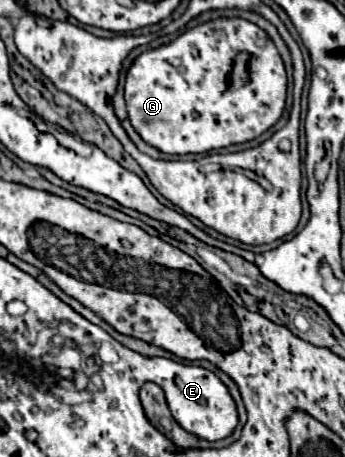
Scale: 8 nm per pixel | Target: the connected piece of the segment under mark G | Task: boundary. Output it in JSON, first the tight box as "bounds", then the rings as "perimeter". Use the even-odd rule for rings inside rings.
{"bounds":[125,19,287,155],"perimeter":[[[217,19],[187,29],[173,43],[139,55],[127,73],[125,101],[133,127],[147,143],[161,149],[163,153],[185,155],[207,153],[211,149],[221,149],[259,137],[281,117],[285,105],[285,91],[287,75],[269,35],[255,23],[249,23],[245,19]],[[241,51],[251,53],[251,83],[241,89],[229,89],[233,59]]]}

